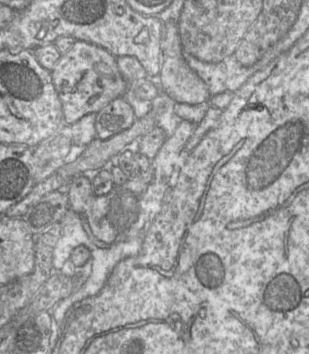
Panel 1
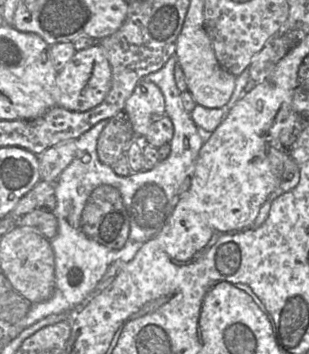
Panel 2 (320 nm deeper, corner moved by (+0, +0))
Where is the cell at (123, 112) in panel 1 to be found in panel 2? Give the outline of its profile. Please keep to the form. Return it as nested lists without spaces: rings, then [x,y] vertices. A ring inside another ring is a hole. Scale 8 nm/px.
[[[140,80],[123,111],[131,123],[135,136],[145,136],[153,122],[165,114],[165,99],[153,82]]]

